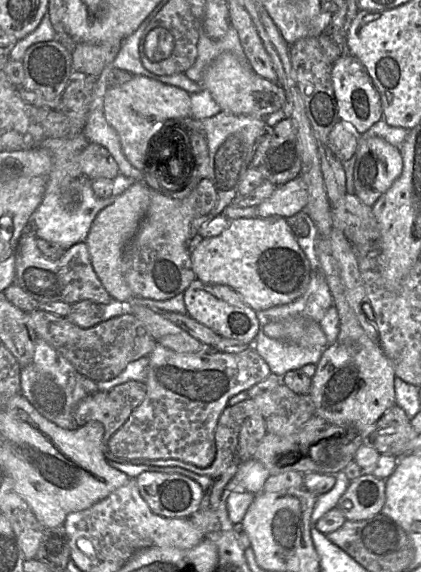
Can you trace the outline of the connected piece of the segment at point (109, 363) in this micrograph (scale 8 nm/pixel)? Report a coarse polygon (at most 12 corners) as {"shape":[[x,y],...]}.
{"shape":[[28,312],[36,338],[79,374],[115,378],[157,343],[130,312],[78,327]]}

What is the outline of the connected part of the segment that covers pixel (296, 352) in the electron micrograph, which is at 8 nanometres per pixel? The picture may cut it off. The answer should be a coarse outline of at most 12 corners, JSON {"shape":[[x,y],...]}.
{"shape":[[258,331],[253,348],[281,380],[317,365],[320,349],[303,348]]}

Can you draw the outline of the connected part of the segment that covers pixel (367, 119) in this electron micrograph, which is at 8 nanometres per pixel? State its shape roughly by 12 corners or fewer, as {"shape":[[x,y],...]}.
{"shape":[[347,54],[334,62],[340,120],[364,134],[383,118],[364,65]]}

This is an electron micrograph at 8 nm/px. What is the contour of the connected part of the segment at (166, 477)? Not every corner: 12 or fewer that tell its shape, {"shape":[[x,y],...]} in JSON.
{"shape":[[143,472],[151,511],[189,518],[205,495],[180,474]]}

